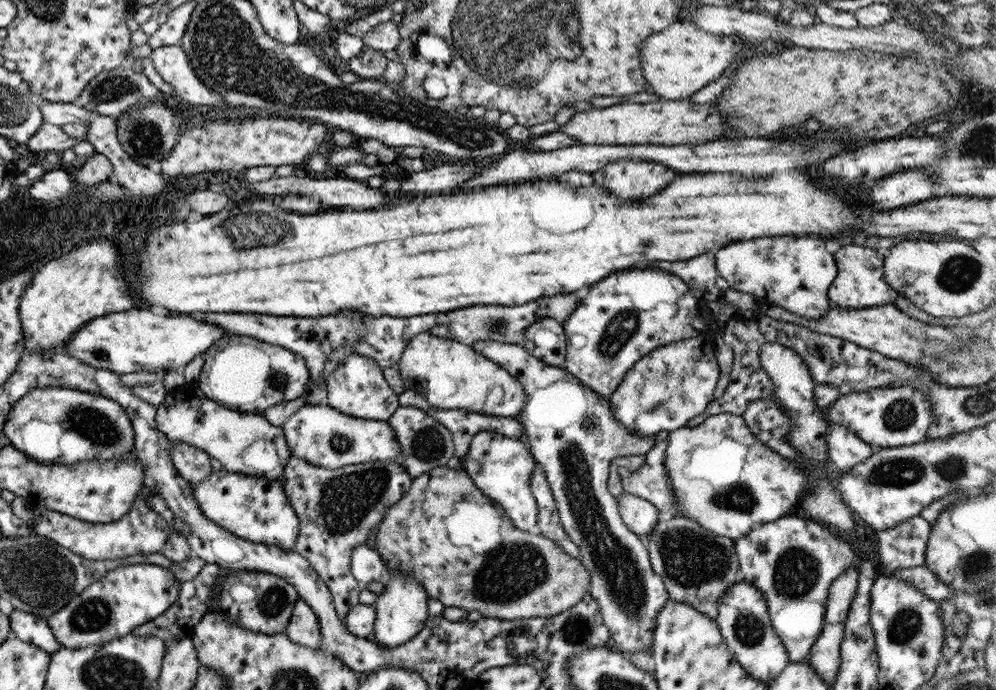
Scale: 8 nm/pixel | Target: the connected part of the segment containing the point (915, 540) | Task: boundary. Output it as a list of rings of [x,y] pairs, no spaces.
[[[915,515],[893,527],[876,531],[881,569],[893,572],[901,568],[923,567],[930,525],[919,515]]]

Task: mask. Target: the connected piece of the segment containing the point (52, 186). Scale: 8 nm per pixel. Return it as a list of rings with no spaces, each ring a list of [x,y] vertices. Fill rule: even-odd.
[[[60,167],[47,168],[38,180],[33,180],[28,192],[31,198],[44,201],[61,201],[74,187],[68,171]]]

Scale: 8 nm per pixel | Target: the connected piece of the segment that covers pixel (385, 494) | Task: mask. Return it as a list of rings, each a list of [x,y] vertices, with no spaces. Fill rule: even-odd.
[[[290,454],[283,468],[283,477],[282,491],[298,520],[298,533],[292,549],[307,560],[320,581],[329,589],[335,612],[342,622],[347,610],[358,603],[357,595],[361,590],[350,572],[350,554],[358,544],[370,542],[372,533],[382,521],[387,509],[403,497],[413,478],[410,478],[402,464],[396,461],[370,461],[367,464],[360,463],[343,466],[337,470],[327,470],[307,464],[303,459],[295,458],[293,454]]]

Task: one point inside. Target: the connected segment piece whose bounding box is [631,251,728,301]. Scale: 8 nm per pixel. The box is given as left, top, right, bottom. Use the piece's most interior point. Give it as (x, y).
(699, 272)

